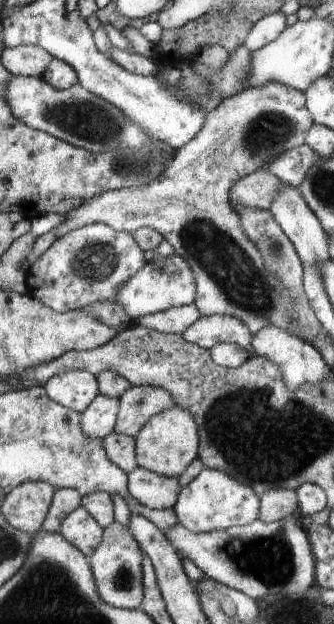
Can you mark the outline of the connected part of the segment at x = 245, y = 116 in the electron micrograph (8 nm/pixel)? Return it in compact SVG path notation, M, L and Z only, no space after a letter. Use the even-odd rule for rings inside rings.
M272 82L222 98L205 114L200 130L173 152L171 161L158 179L137 190L118 189L91 198L84 206L68 214L67 219L56 228L59 230L59 238L92 223L102 223L114 230L131 234L142 227L154 229L173 248L173 254L180 256L190 267L195 278L193 305L198 309L200 317L236 317L247 326L252 335L265 326L276 324L291 337L305 342L305 339L295 334L295 329L287 326L288 323L297 323L297 315L291 314L291 295L288 295L281 283L265 269L262 255L244 236L239 218L227 205L228 193L233 183L257 170L266 170L271 159L304 144L306 131L313 123L304 101L304 95L300 91Z

